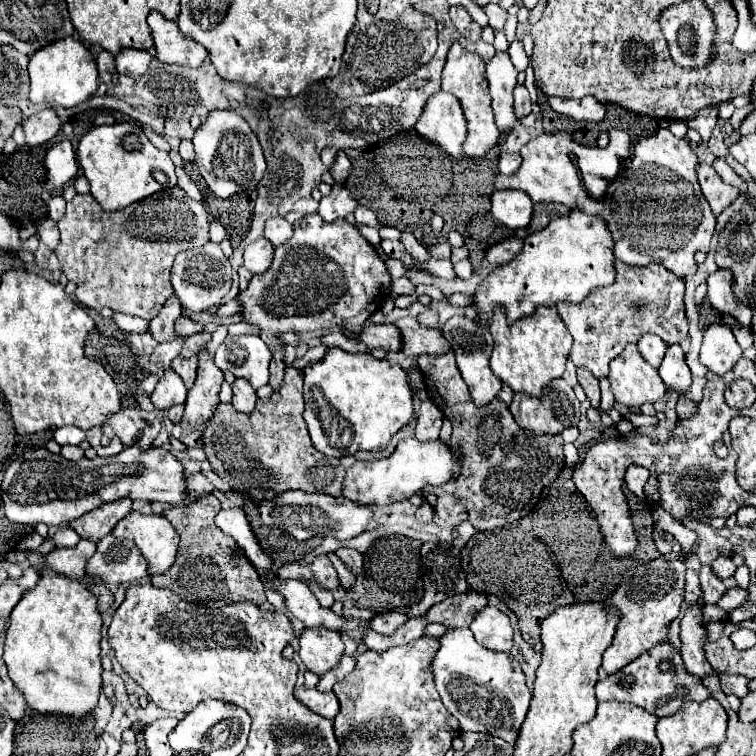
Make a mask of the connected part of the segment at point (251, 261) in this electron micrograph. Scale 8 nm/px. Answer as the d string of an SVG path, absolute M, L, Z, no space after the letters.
M262 236L256 242L252 242L250 246L246 246L244 250L244 266L252 272L252 274L262 274L270 268L272 264L272 244Z

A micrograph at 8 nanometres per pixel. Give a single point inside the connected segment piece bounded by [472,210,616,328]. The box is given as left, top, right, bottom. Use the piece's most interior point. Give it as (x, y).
(569, 258)

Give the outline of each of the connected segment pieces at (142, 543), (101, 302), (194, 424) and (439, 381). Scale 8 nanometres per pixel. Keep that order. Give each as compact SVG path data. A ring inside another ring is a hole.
M130 512L114 526L112 534L116 538L128 538L136 542L142 558L150 564L148 576L162 574L174 564L180 536L164 516L144 516Z
M180 186L156 192L154 196L148 196L146 200L138 200L138 204L132 204L130 208L118 212L106 212L100 208L98 202L94 202L90 194L82 194L82 196L78 194L66 204L66 214L58 222L60 244L54 252L62 264L64 276L78 286L76 300L82 306L94 310L110 308L110 310L120 310L126 314L152 320L160 312L166 298L174 294L170 286L170 270L172 270L174 256L182 250L204 246L210 240L208 224L210 224L210 216L206 208L200 202L192 200ZM140 236L162 236L162 240L150 240Z
M202 350L198 358L198 378L188 390L182 422L178 422L172 430L172 436L184 442L188 448L202 446L202 428L206 428L206 422L210 422L210 416L218 408L218 394L224 382L222 370L216 368L206 350Z
M452 350L444 352L444 356L420 356L418 366L424 374L430 398L452 422L450 446L460 454L460 474L454 476L454 480L424 488L424 492L438 496L438 518L448 524L468 520L476 530L492 530L526 516L540 500L540 492L552 484L564 468L562 436L528 436L528 432L516 424L508 406L498 398L484 408L476 408L458 372Z

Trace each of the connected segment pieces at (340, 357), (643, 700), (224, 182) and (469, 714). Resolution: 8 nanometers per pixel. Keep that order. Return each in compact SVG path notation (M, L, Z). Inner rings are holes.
M338 346L326 350L324 358L318 362L310 362L304 368L304 420L308 424L308 432L312 444L326 456L342 458L348 454L356 454L358 450L384 450L392 436L414 418L414 390L408 378L408 372L400 364L392 364L388 360L378 360L368 352L350 354Z
M668 642L656 644L648 652L640 654L636 660L626 664L614 676L608 676L596 684L596 698L598 700L618 700L618 702L634 702L636 706L656 714L656 716L670 716L674 714L684 702L704 702L710 696L710 690L702 684L702 678L686 672L682 664L680 650Z
M224 110L212 112L206 118L206 122L196 130L192 142L196 152L194 164L198 166L200 176L208 180L208 188L212 190L212 194L218 198L230 198L234 194L256 188L266 172L260 142L252 132L252 128L248 126L248 122L236 112L224 112Z
M460 628L460 630L448 630L446 634L442 634L438 638L438 652L434 654L430 672L434 676L434 684L436 690L442 698L442 704L446 706L446 710L458 718L460 728L464 732L488 732L492 736L498 736L510 744L514 744L518 730L526 718L528 712L528 702L532 698L532 692L526 688L524 684L524 672L520 668L520 664L504 652L494 652L488 648L482 648L472 632L468 628Z

